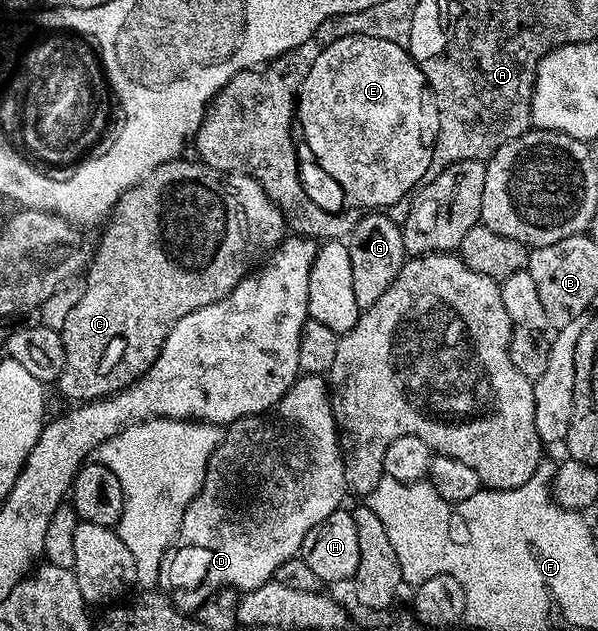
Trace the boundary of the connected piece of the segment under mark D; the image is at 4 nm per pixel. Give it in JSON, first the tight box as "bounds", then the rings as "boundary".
{"bounds":[159,374,347,612],"boundary":[[[301,374],[291,389],[281,397],[275,410],[276,413],[281,413],[281,426],[265,427],[266,419],[254,416],[241,418],[228,427],[227,433],[222,437],[217,450],[211,456],[209,470],[205,474],[205,483],[201,486],[200,492],[191,500],[187,512],[183,512],[181,527],[177,529],[175,549],[162,562],[159,579],[160,585],[162,587],[165,585],[164,589],[171,595],[173,605],[182,612],[196,612],[218,590],[232,588],[238,592],[244,592],[274,581],[279,564],[300,555],[303,536],[307,536],[307,532],[311,532],[311,528],[315,528],[319,520],[324,520],[326,516],[331,516],[331,512],[342,509],[344,502],[341,501],[344,500],[345,494],[347,495],[345,465],[341,459],[341,439],[337,436],[337,425],[333,419],[333,405],[329,402],[328,381],[319,374]]]}

